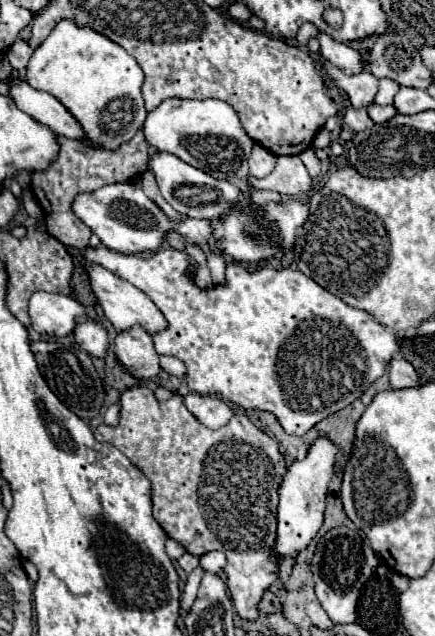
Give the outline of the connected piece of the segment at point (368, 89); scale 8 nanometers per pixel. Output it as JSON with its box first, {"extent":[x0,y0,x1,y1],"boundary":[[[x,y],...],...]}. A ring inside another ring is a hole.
{"extent":[323,60,379,108],"boundary":[[[323,60],[323,70],[329,74],[329,78],[341,88],[347,92],[349,100],[353,102],[355,108],[359,106],[367,106],[373,102],[375,94],[377,94],[377,88],[379,88],[379,80],[365,68],[361,74],[355,74],[355,76],[345,76],[339,68],[335,68],[331,62]]]}

